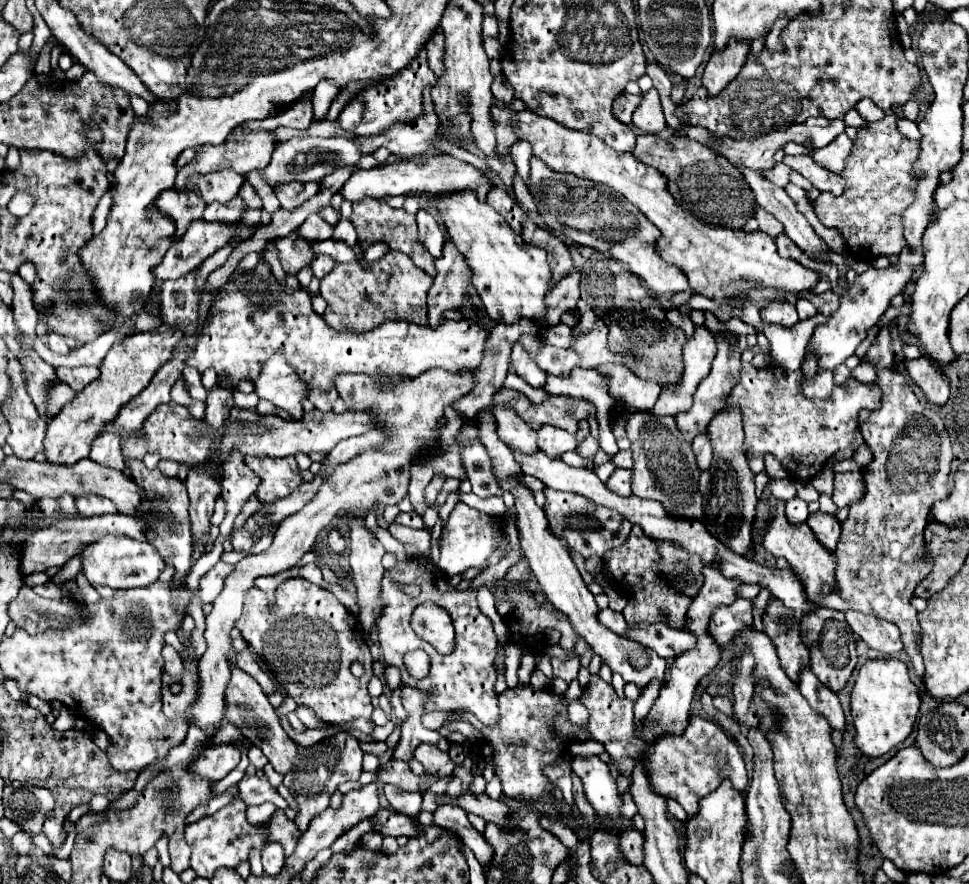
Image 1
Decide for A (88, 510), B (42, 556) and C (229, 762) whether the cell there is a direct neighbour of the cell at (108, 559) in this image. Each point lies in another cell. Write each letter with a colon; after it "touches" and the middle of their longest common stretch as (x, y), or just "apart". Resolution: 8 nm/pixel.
A: apart
B: touches (112, 535)
C: apart

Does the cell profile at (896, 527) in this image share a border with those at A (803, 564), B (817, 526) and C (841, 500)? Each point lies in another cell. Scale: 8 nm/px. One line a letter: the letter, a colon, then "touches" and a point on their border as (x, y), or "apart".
A: touches (835, 570)
B: touches (839, 538)
C: touches (864, 489)

